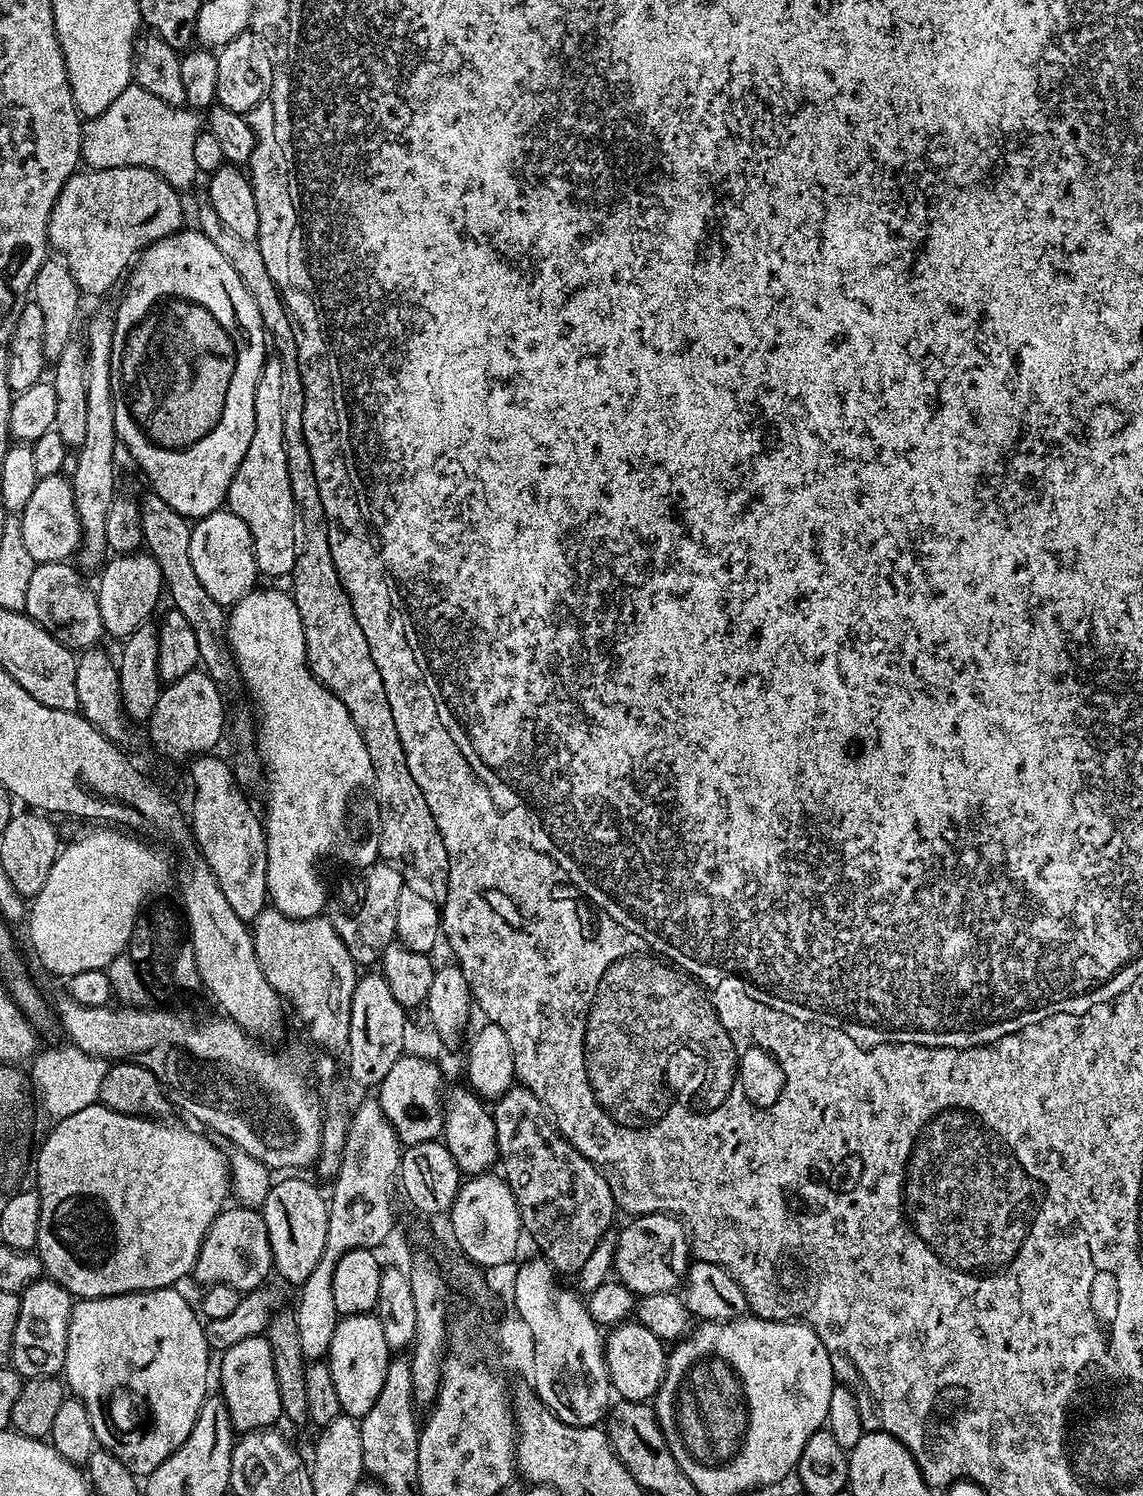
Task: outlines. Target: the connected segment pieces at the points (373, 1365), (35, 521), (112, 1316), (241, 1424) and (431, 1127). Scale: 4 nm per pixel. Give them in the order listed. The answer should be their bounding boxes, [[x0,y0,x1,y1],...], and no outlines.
[[326,1312,393,1421],[19,474,80,564],[62,1287,209,1478],[220,1334,282,1433],[378,1055,444,1146]]

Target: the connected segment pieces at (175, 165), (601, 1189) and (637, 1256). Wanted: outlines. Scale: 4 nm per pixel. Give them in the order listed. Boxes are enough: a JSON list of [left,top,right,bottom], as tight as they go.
[[81,84,202,190],[491,1086,618,1274],[615,1213,690,1296]]

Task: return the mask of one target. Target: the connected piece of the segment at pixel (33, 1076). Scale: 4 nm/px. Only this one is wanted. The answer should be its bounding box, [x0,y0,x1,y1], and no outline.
[30,1045,110,1121]

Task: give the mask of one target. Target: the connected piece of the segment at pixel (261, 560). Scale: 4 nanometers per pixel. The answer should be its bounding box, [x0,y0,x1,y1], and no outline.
[226,359,298,577]

